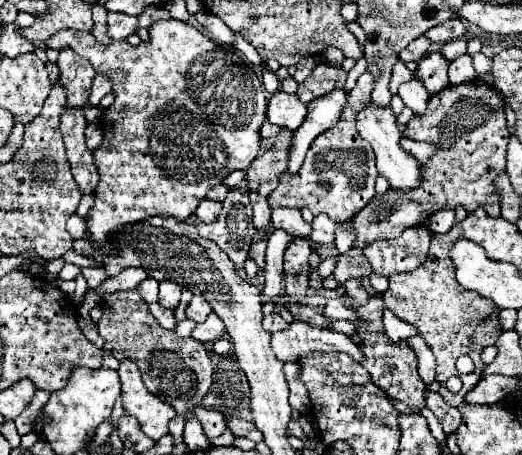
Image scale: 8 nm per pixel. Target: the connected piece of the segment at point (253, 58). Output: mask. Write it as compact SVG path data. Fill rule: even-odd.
M234 34L232 46L234 46L234 48L238 48L238 50L240 50L240 52L242 52L242 54L244 54L244 56L246 56L246 58L252 62L252 64L256 64L256 66L260 64L260 56L256 54L256 48L254 48L254 46L252 46L252 44L250 44L250 42L244 38L244 36Z

